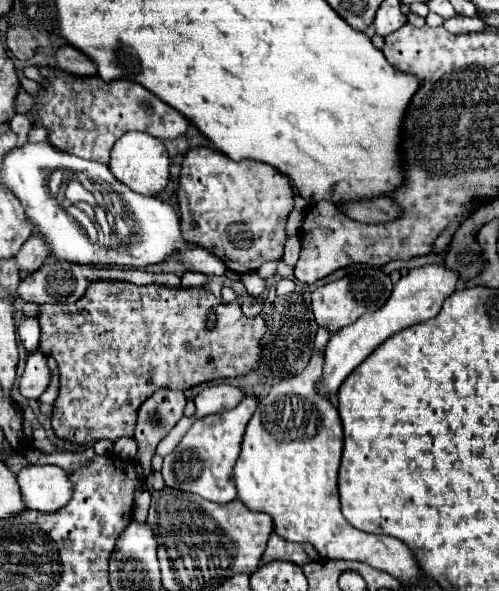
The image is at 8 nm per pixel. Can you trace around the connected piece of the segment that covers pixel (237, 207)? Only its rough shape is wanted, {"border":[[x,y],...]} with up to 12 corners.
{"border":[[210,147],[182,161],[184,237],[230,271],[282,259],[290,179]]}

